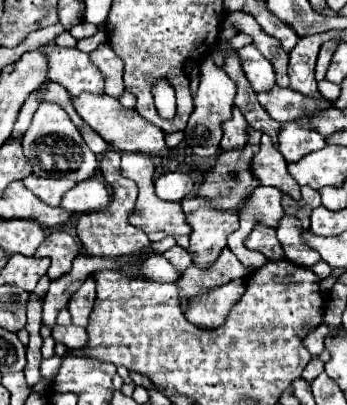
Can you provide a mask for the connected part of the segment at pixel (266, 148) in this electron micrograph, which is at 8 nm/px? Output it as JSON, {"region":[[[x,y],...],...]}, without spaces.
{"region":[[[269,135],[261,137],[261,149],[251,161],[251,173],[259,179],[261,185],[279,187],[283,193],[289,193],[293,199],[299,199],[299,183],[289,175],[285,159],[273,145]]]}

